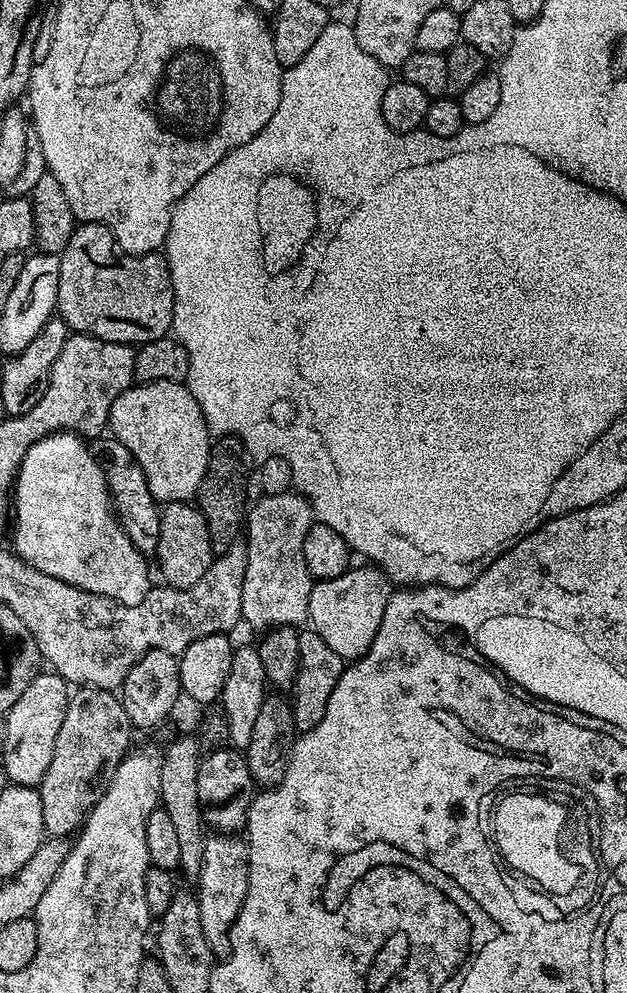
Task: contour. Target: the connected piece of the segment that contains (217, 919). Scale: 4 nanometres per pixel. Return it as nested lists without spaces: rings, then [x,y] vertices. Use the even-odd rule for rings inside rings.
[[[236,834],[205,835],[202,870],[198,877],[198,883],[200,883],[198,899],[200,917],[202,918],[202,934],[206,934],[206,942],[210,946],[213,957],[227,957],[232,951],[230,930],[234,926],[238,910],[246,898],[246,886],[248,885],[247,843]]]

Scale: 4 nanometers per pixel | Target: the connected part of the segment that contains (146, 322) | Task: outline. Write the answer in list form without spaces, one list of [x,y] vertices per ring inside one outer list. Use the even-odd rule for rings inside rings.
[[[80,222],[75,225],[73,236],[66,243],[63,252],[59,254],[59,258],[56,312],[59,319],[64,320],[73,333],[133,346],[165,339],[171,333],[174,286],[172,270],[163,255],[127,255],[116,247],[116,239],[108,225]]]

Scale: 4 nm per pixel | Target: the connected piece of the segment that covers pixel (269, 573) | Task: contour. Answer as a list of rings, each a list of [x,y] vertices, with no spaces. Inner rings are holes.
[[[295,490],[282,494],[261,495],[256,505],[246,512],[246,578],[242,578],[242,620],[259,630],[300,626],[308,619],[310,590],[314,583],[310,570],[306,570],[306,554],[302,554],[302,542],[314,523],[312,507],[308,499]]]

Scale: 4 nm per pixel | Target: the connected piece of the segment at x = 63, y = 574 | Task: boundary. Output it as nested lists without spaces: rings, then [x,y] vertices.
[[[51,432],[26,450],[12,490],[11,547],[25,564],[42,570],[42,574],[50,574],[50,578],[58,578],[84,592],[105,596],[119,604],[138,606],[150,591],[149,561],[136,549],[134,542],[130,542],[127,530],[121,526],[112,506],[105,469],[102,464],[100,468],[95,459],[99,460],[85,437],[75,432]]]

